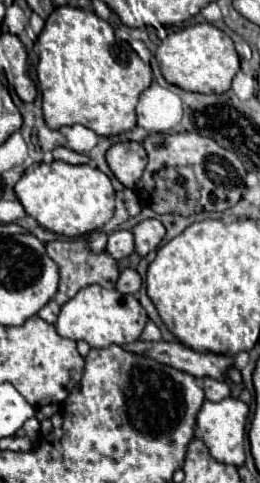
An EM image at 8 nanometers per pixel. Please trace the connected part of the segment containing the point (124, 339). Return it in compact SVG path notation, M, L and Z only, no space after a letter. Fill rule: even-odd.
M97 284L81 288L65 306L61 306L59 320L55 324L63 338L85 340L91 348L109 348L111 344L135 342L147 322L147 312L131 294L121 294L117 290L107 290Z

